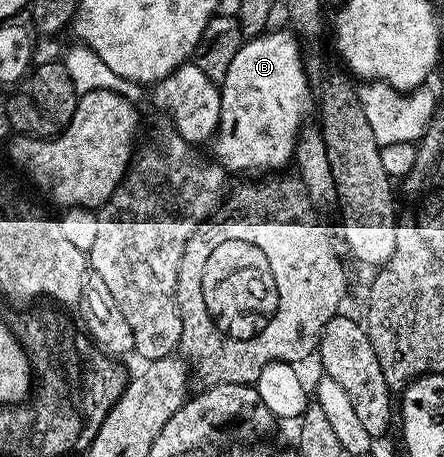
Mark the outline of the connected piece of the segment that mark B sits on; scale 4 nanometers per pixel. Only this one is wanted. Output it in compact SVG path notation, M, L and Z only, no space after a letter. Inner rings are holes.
M269 30L260 36L245 39L241 43L238 54L234 54L234 62L230 62L230 70L226 70L226 78L219 81L220 121L214 137L214 145L216 144L214 160L229 173L272 174L275 173L272 172L275 168L280 168L293 159L296 141L302 129L300 119L306 117L308 111L313 111L314 93L310 87L305 57L303 55L300 57L299 42L301 41L291 31L288 32Z

